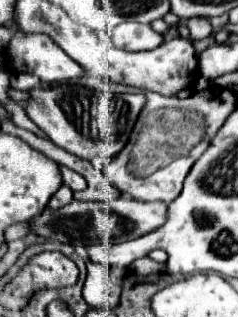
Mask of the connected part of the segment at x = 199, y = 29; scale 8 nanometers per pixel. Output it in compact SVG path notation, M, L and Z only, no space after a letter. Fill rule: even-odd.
M190 18L188 20L188 30L192 34L192 40L204 40L212 34L212 26L206 18Z

